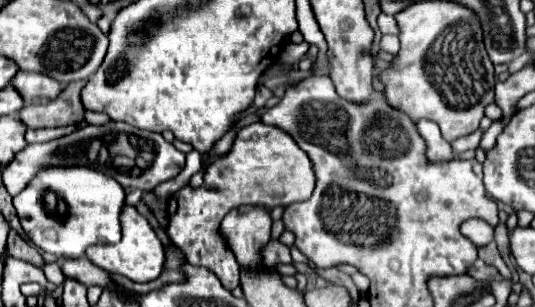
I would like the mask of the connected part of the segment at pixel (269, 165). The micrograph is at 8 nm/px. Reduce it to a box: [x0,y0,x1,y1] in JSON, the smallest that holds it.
[166,122,316,290]

